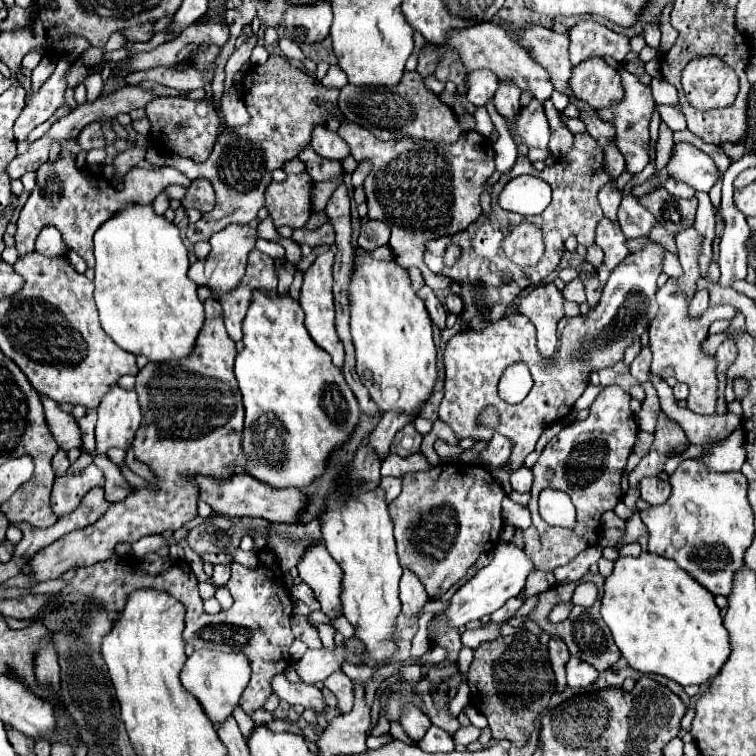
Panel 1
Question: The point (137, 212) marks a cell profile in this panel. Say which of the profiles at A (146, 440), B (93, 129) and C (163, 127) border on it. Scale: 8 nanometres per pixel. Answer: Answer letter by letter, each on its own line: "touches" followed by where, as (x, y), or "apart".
A: touches (193, 343)
B: apart
C: apart

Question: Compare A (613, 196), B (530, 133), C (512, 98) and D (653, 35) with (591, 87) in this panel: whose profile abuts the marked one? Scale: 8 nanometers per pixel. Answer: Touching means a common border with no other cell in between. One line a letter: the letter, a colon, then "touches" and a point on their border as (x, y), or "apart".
A: apart
B: apart
C: apart
D: apart

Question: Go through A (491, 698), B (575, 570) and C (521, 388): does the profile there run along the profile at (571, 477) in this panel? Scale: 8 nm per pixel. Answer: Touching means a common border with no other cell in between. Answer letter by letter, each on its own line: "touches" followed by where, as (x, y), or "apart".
A: apart
B: touches (579, 553)
C: apart

